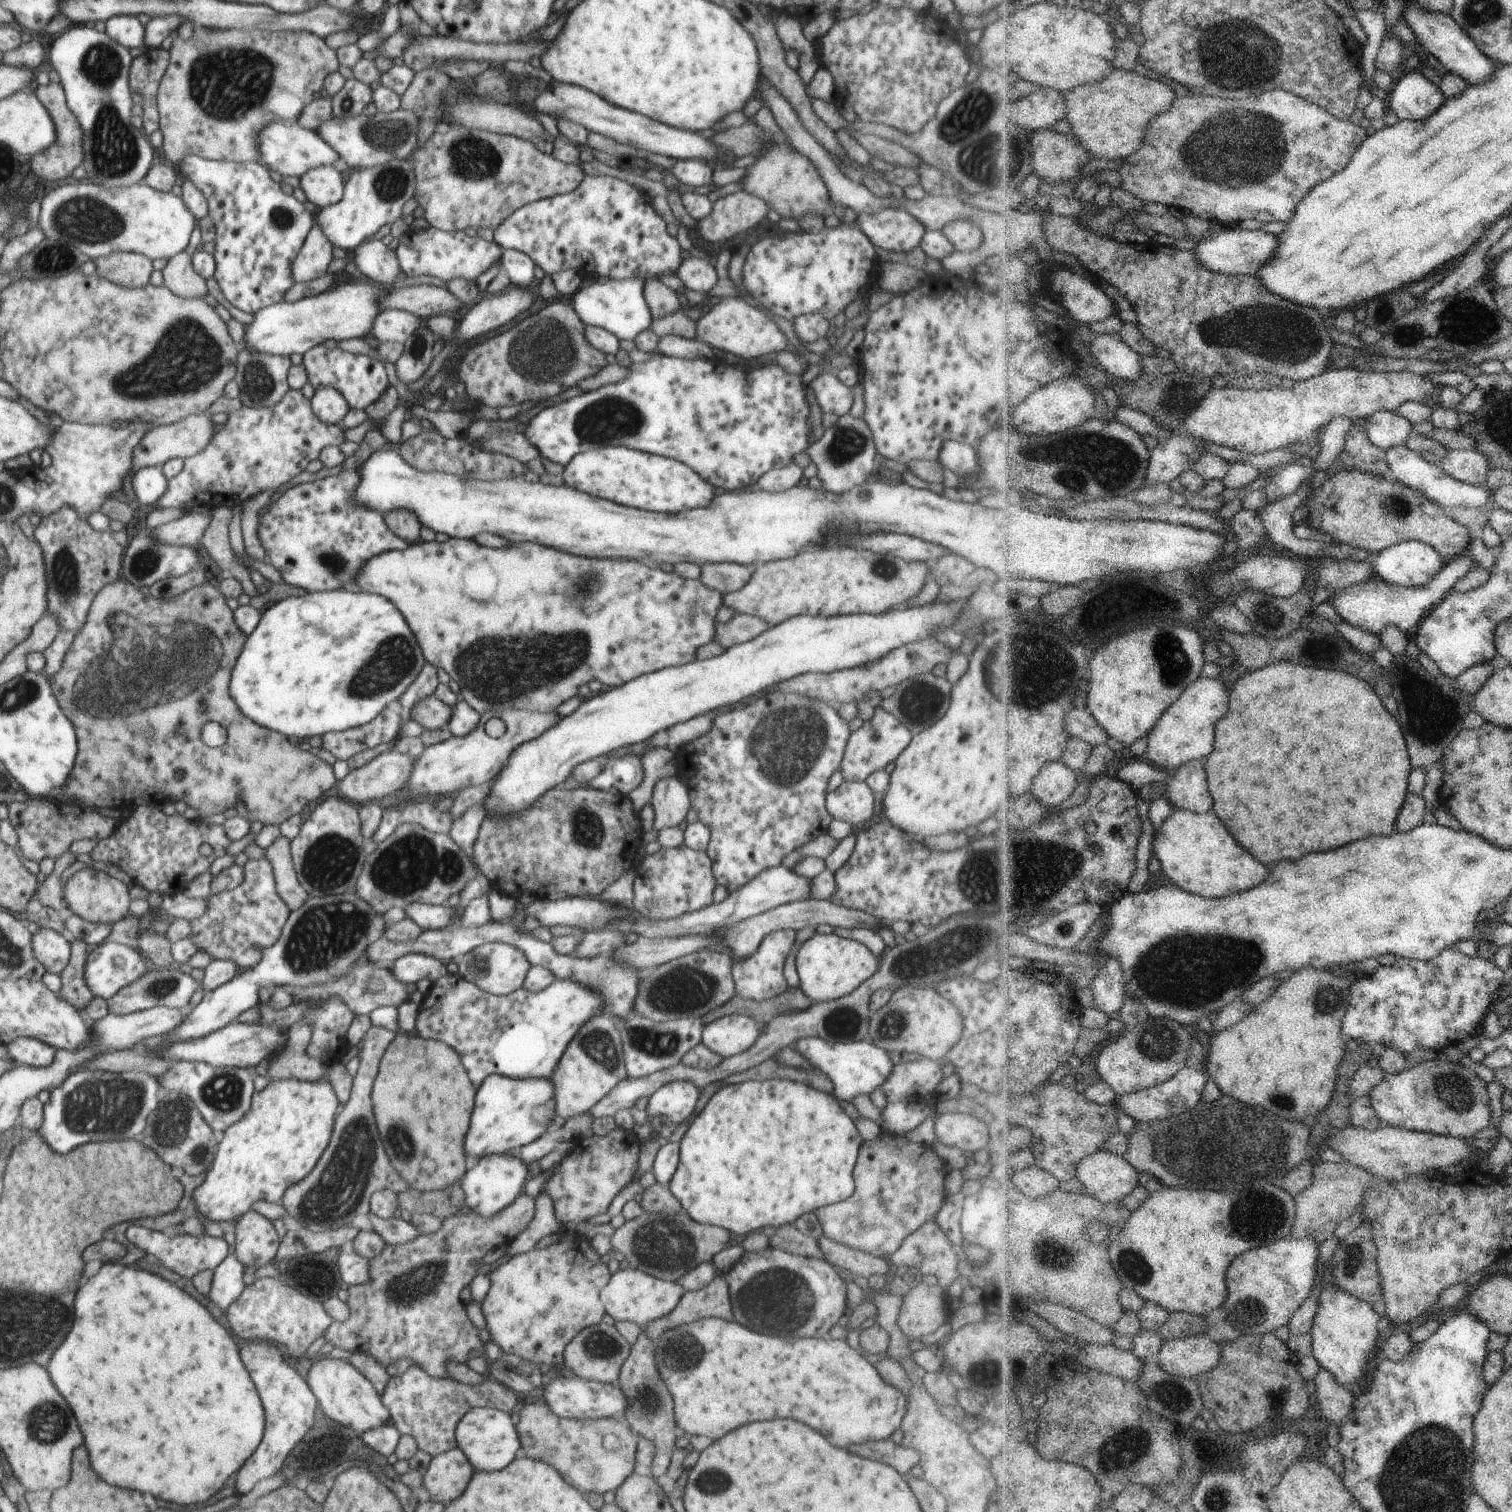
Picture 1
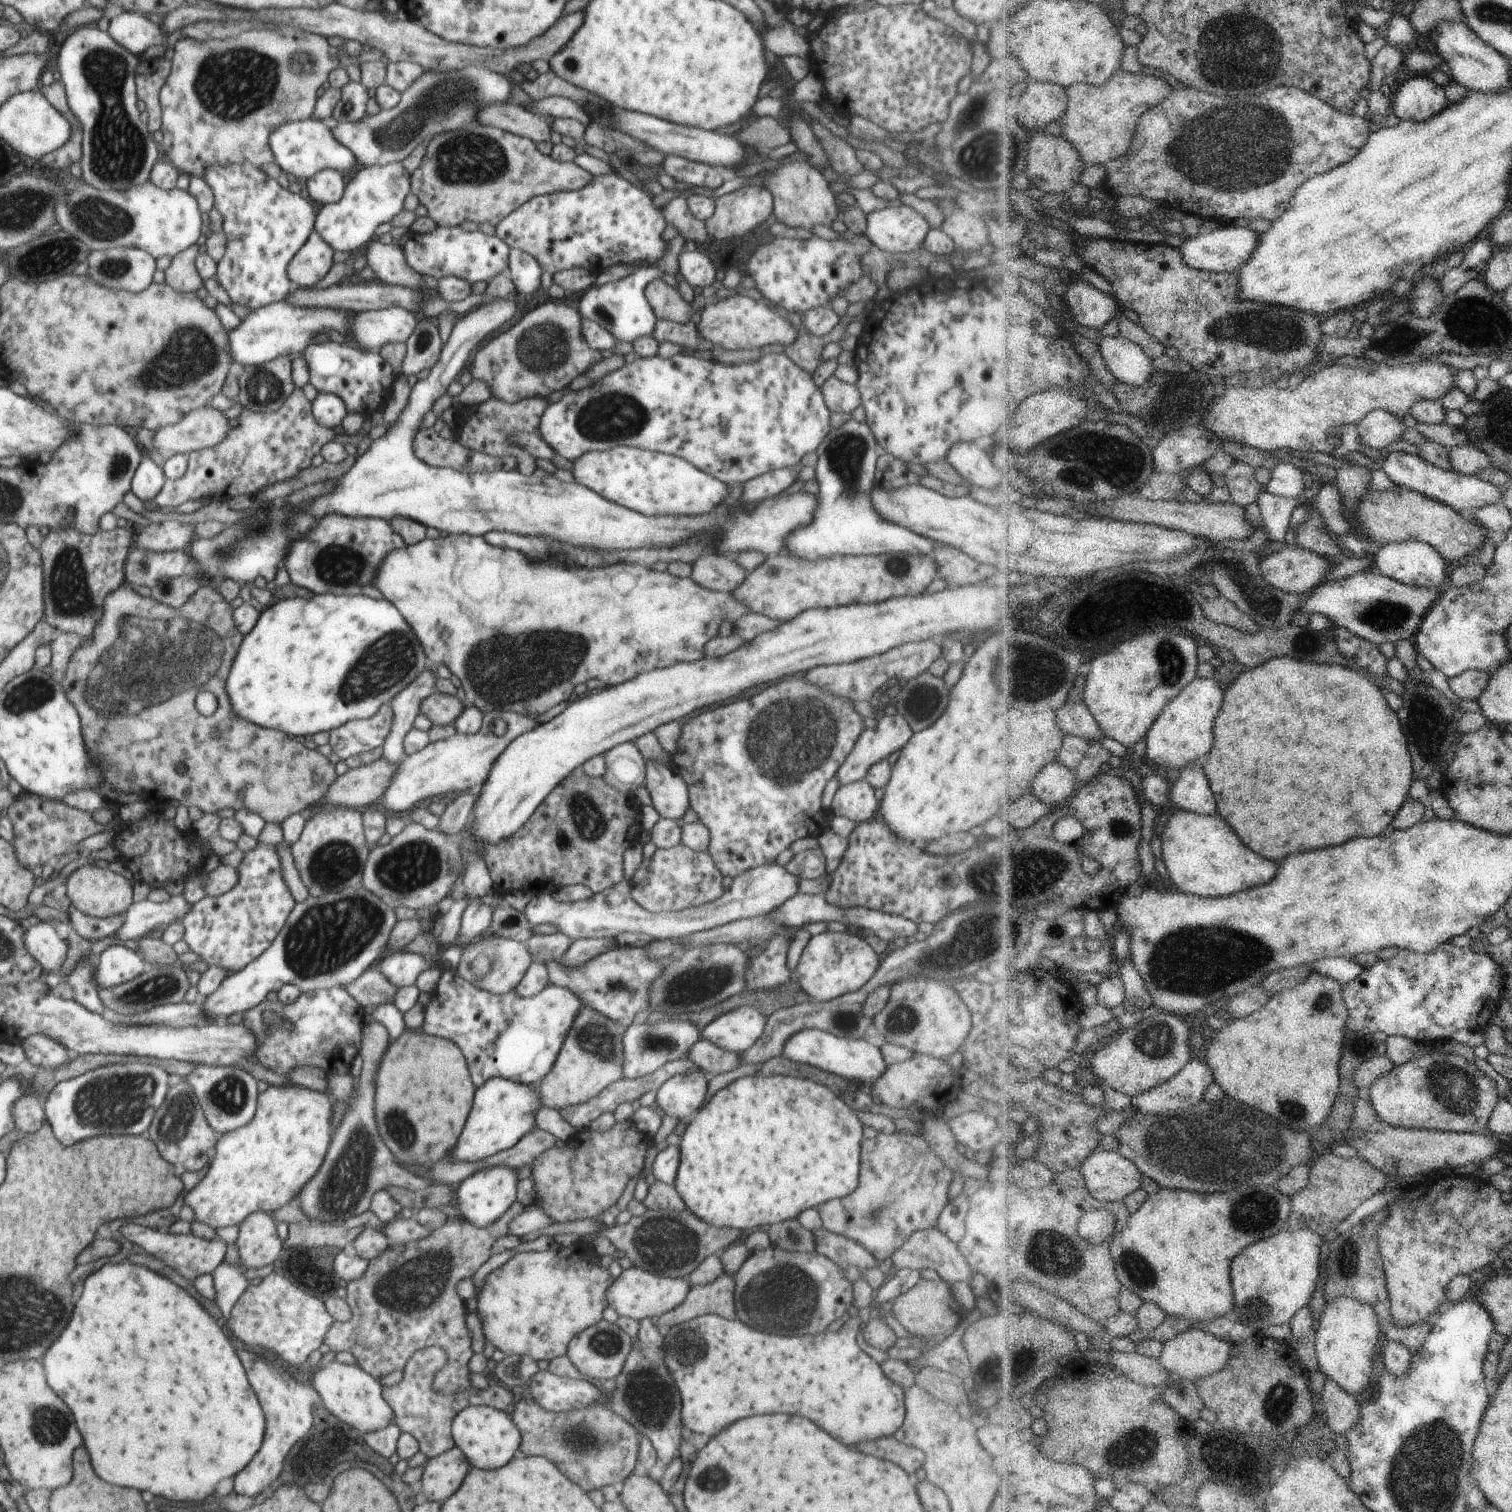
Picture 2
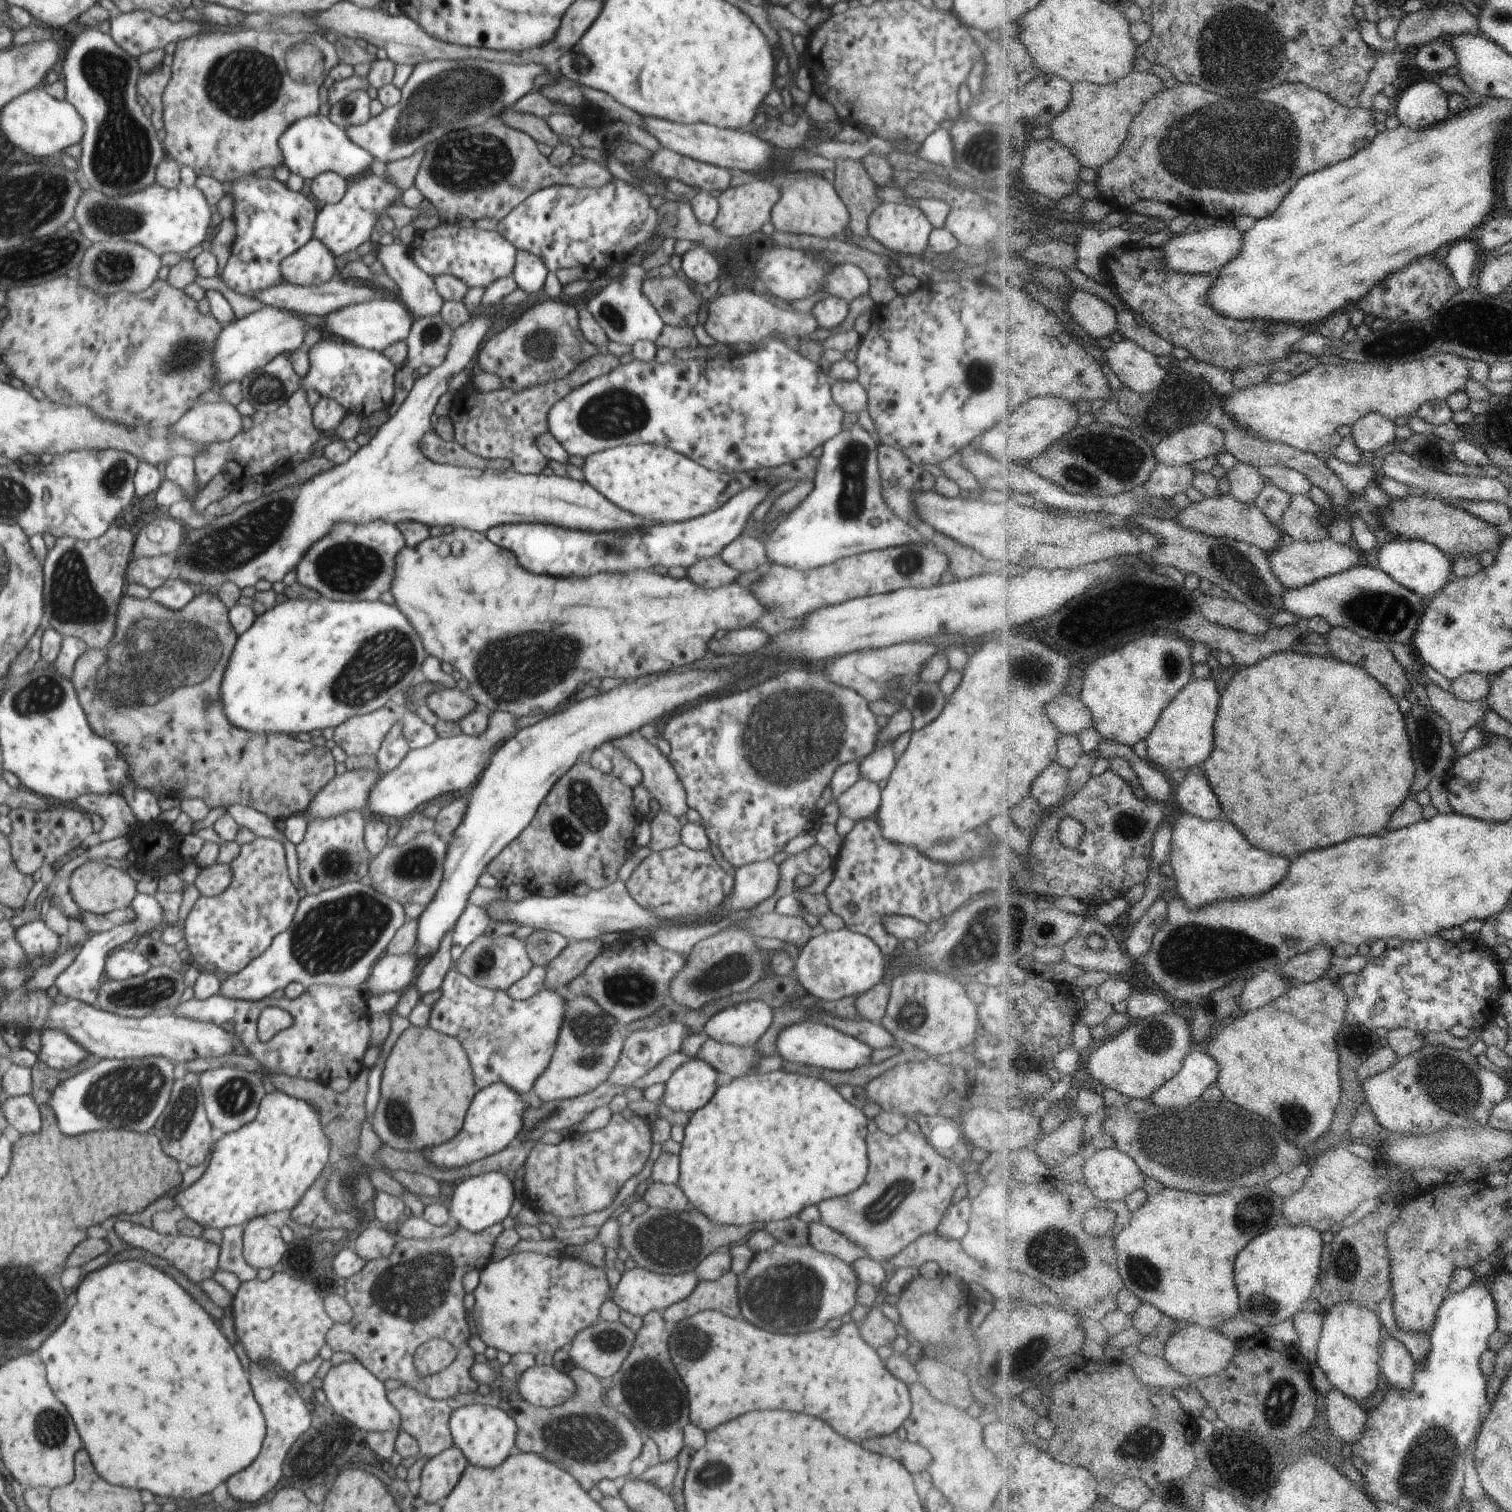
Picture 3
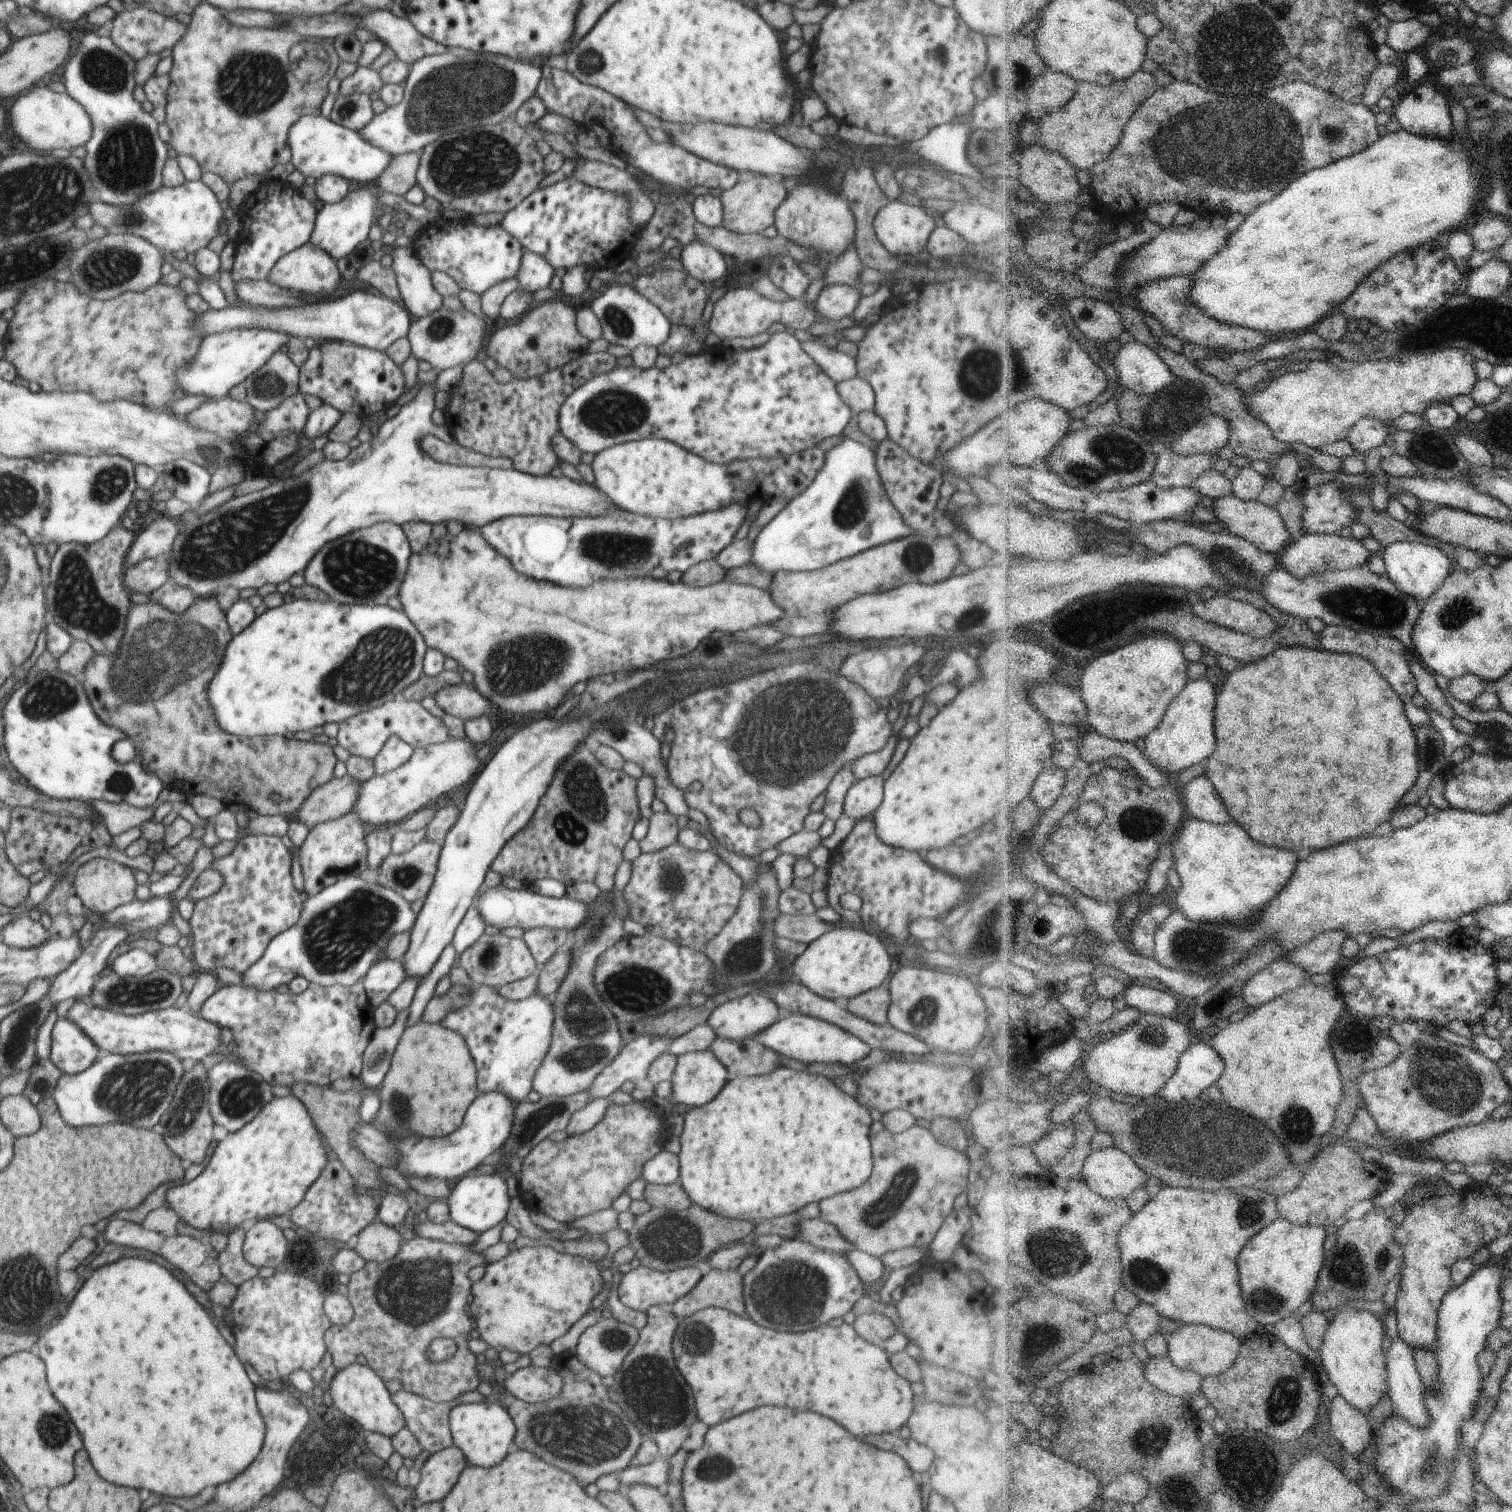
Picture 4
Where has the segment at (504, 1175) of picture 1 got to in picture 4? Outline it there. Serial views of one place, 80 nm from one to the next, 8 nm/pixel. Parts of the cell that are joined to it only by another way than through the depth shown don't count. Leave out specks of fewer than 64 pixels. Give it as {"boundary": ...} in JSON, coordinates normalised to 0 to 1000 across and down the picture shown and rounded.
{"boundary":[[[329,776],[307,777],[300,784],[295,794],[297,796],[297,806],[317,817],[334,807],[337,799],[335,780]]]}

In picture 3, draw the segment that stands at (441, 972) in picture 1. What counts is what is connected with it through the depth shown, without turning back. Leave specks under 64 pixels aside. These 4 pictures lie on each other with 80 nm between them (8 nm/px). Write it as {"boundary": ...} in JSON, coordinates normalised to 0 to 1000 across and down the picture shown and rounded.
{"boundary":[[[274,630],[265,632],[253,631],[246,639],[245,644],[242,648],[245,659],[262,657],[269,653],[276,639],[278,639],[277,632]]]}

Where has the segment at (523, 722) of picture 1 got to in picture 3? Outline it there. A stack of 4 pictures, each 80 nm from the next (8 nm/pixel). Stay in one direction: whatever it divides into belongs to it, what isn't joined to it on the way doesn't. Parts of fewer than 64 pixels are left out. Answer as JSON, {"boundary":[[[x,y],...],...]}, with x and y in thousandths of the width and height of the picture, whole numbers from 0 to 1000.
{"boundary":[[[327,470],[318,486],[304,485],[298,487],[291,487],[283,493],[271,496],[261,509],[253,513],[247,520],[244,525],[244,533],[241,538],[243,540],[266,541],[274,537],[278,532],[291,525],[310,524],[320,512],[325,500],[343,484],[341,477],[342,475],[337,471]]]}

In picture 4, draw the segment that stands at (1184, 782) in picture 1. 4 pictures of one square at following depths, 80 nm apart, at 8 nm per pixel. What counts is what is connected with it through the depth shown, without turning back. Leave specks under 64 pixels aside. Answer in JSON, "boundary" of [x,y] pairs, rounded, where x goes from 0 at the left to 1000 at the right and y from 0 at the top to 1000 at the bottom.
{"boundary":[[[798,511],[788,516],[784,520],[782,525],[788,540],[808,545],[815,542],[808,526],[806,525],[802,515]]]}

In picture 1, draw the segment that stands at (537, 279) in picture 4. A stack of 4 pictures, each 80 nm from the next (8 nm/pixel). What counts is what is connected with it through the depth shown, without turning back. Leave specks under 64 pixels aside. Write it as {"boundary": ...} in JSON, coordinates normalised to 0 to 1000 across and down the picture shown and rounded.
{"boundary":[[[333,165],[331,172],[332,179],[336,182],[339,188],[348,191],[353,188],[354,173],[349,168],[341,165]]]}

